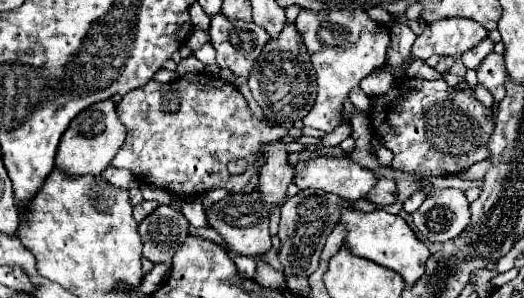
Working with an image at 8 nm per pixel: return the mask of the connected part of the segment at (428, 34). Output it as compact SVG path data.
M446 18L432 22L424 28L424 32L416 38L410 56L404 60L402 66L384 66L386 72L398 76L406 72L412 60L426 60L432 54L438 56L460 56L466 50L478 46L488 36L484 26L478 26L474 20L466 18Z

